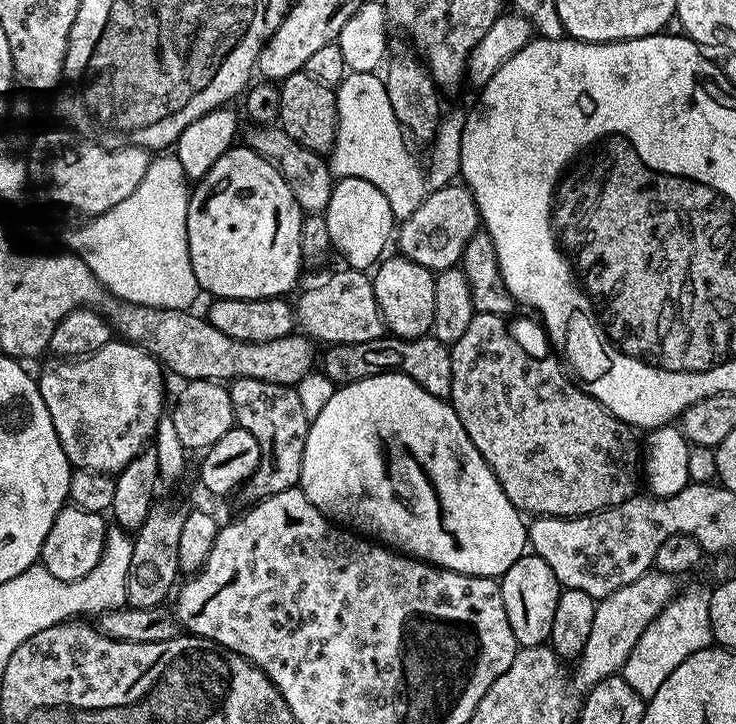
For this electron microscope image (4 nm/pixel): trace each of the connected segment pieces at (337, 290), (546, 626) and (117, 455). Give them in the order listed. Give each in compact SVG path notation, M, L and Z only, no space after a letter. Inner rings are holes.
M349 266L342 267L341 272L336 272L332 277L329 278L325 284L316 284L313 288L308 288L304 293L301 294L297 300L294 300L294 311L296 313L296 322L299 328L299 331L303 333L303 335L311 338L313 341L319 342L321 340L321 345L331 346L334 344L353 344L354 342L374 342L379 338L379 336L385 335L386 329L384 326L384 319L382 318L382 314L378 310L378 302L374 298L374 290L372 289L372 281L370 279L369 273L367 271L360 271L356 268L352 268Z
M525 554L499 577L498 583L502 606L506 606L506 618L510 618L510 630L514 630L517 645L520 648L529 648L545 643L552 635L554 609L558 606L562 591L554 570L550 570L550 566L546 566L540 556Z
M120 338L109 340L106 346L88 356L52 358L38 372L42 402L46 402L46 410L50 410L50 422L54 422L58 442L62 442L62 450L66 450L66 458L73 469L85 468L91 472L115 474L122 471L139 452L144 451L156 435L160 417L166 412L163 375L162 365L155 356L150 355L145 348Z

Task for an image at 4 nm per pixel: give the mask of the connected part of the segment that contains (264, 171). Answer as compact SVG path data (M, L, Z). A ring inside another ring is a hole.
M233 146L229 148L214 166L202 177L195 181L188 197L188 217L186 218L186 234L188 235L188 249L190 250L190 266L194 266L194 278L198 278L201 289L215 298L270 298L271 296L287 297L288 291L296 284L300 276L300 264L304 260L302 254L302 222L305 213L301 212L286 178L266 158L259 156L253 148L247 146Z

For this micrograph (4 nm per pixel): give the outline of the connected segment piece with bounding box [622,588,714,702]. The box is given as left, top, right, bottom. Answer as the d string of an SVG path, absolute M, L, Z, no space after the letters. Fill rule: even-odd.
M692 588L689 592L681 591L667 604L660 613L646 626L642 638L630 650L630 658L626 658L622 675L624 681L634 689L645 702L651 700L662 682L690 658L690 654L698 654L698 650L713 647L714 641L710 630L709 593L700 588Z

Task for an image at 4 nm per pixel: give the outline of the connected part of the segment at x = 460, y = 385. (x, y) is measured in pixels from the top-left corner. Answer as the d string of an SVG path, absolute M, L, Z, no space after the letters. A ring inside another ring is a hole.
M475 313L475 316L470 320L468 329L460 340L453 344L451 350L452 394L450 403L452 409L458 414L470 442L474 442L478 454L482 454L482 458L490 466L494 478L498 478L506 498L510 498L510 502L521 514L527 514L532 518L542 516L589 516L595 512L618 506L632 496L637 495L636 483L639 482L640 484L642 480L642 444L638 438L636 441L637 433L629 425L623 424L614 414L607 412L591 394L584 391L579 383L565 371L559 359L557 359L558 361L543 360L540 356L531 356L532 352L529 349L521 348L516 340L512 338L503 317L480 313Z

